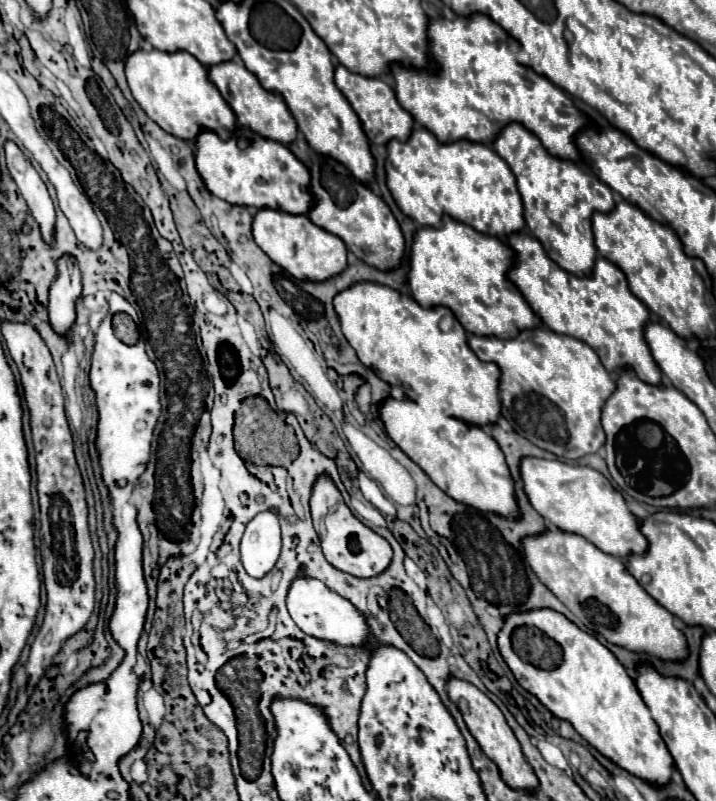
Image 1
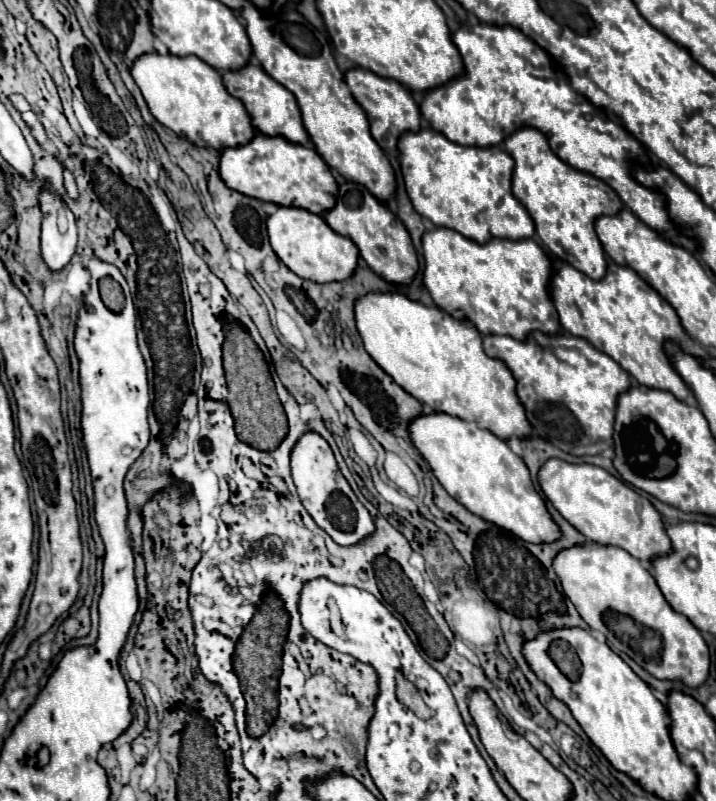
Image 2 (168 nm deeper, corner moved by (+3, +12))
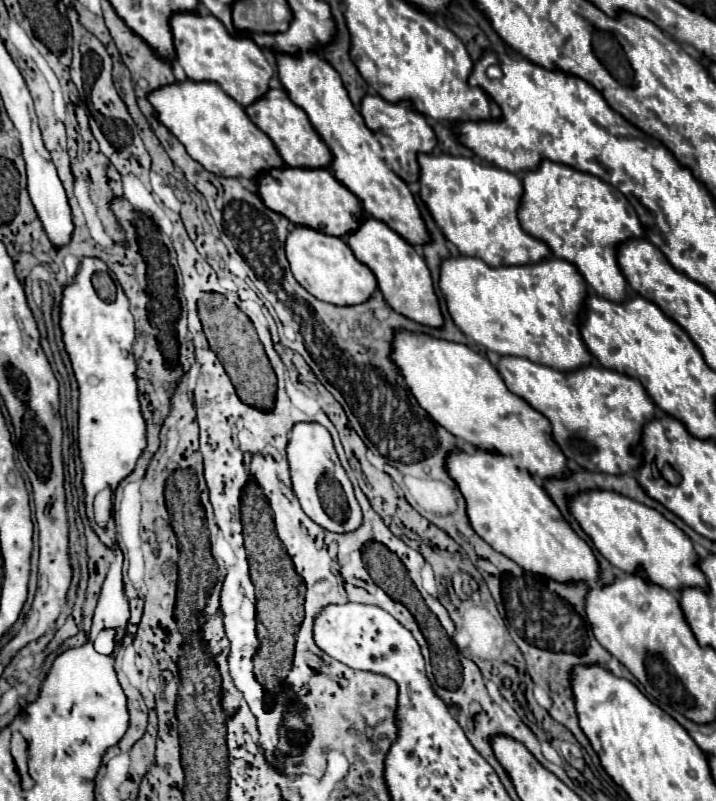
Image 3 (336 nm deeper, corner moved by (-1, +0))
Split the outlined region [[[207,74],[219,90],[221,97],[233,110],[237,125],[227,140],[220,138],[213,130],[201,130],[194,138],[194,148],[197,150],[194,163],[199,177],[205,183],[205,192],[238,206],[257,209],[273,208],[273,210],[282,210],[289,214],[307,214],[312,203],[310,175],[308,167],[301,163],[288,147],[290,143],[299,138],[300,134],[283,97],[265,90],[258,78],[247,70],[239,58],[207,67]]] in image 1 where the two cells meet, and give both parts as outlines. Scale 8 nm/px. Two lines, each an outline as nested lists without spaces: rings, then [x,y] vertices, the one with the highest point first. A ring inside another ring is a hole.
[[[239,58],[226,60],[214,66],[207,67],[210,81],[215,85],[221,97],[229,104],[234,112],[236,123],[258,132],[264,138],[276,140],[281,144],[289,145],[299,138],[300,134],[291,111],[285,105],[283,97],[265,90],[258,78],[251,73]]]
[[[237,124],[227,140],[220,138],[213,130],[201,130],[194,138],[194,148],[197,150],[194,163],[199,177],[205,183],[205,192],[243,207],[273,208],[289,214],[307,214],[309,211],[312,196],[308,167],[294,156],[288,145],[264,138],[258,132]]]

